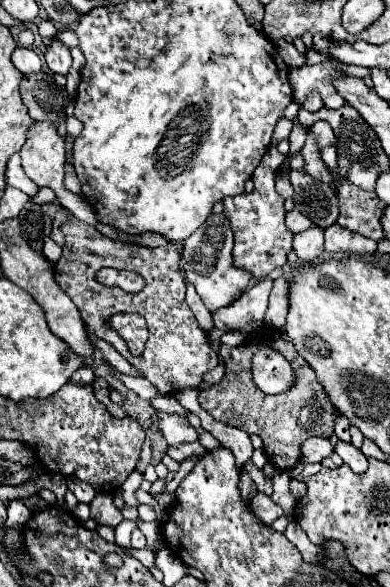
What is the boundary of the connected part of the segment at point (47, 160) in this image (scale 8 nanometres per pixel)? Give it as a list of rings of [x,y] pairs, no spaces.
[[[33,121],[29,131],[27,131],[27,141],[21,149],[21,159],[23,159],[23,169],[27,173],[27,177],[37,185],[37,187],[49,187],[55,191],[59,203],[69,209],[79,221],[83,223],[89,223],[89,225],[95,225],[97,219],[93,215],[93,211],[87,211],[87,203],[81,195],[75,195],[71,191],[65,189],[63,185],[63,165],[65,165],[65,141],[63,137],[57,133],[55,125],[49,123],[49,121]]]

